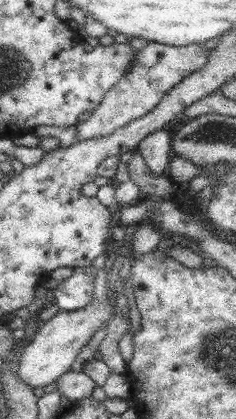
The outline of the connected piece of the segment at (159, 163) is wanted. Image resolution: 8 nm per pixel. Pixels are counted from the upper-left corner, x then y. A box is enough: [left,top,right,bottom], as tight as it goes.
[136,127,172,179]

